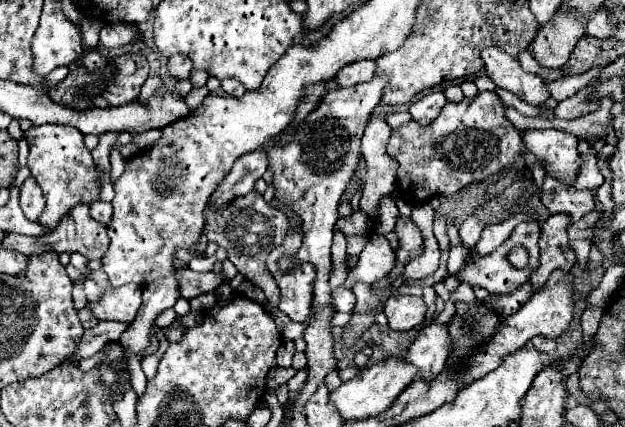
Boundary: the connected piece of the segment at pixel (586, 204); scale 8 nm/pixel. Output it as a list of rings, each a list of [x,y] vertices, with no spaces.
[[[545,176],[545,182],[541,186],[541,202],[545,204],[549,214],[565,212],[571,216],[573,222],[595,208],[595,198],[591,190],[577,190],[575,186],[567,188],[565,184],[559,184],[553,176]]]

